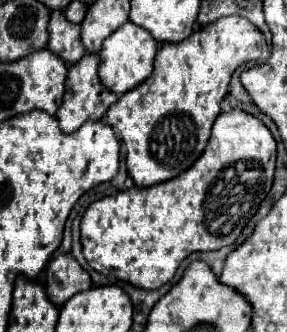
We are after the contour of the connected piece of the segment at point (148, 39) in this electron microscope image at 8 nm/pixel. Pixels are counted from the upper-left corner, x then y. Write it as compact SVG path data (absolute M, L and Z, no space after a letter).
M126 22L118 30L114 30L102 44L100 68L98 68L98 76L102 84L116 94L124 94L132 90L152 74L156 50L158 46L156 42L152 42L152 36L148 34L148 30L140 30L138 26L132 26L132 22Z

